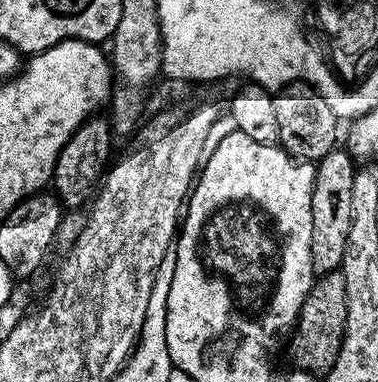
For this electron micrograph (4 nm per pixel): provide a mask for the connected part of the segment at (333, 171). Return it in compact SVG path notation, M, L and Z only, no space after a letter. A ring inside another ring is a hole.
M336 150L325 154L325 158L321 158L315 164L313 238L309 246L309 254L311 255L311 271L316 277L340 271L343 267L349 226L353 226L353 178L356 171L356 161L346 150Z

